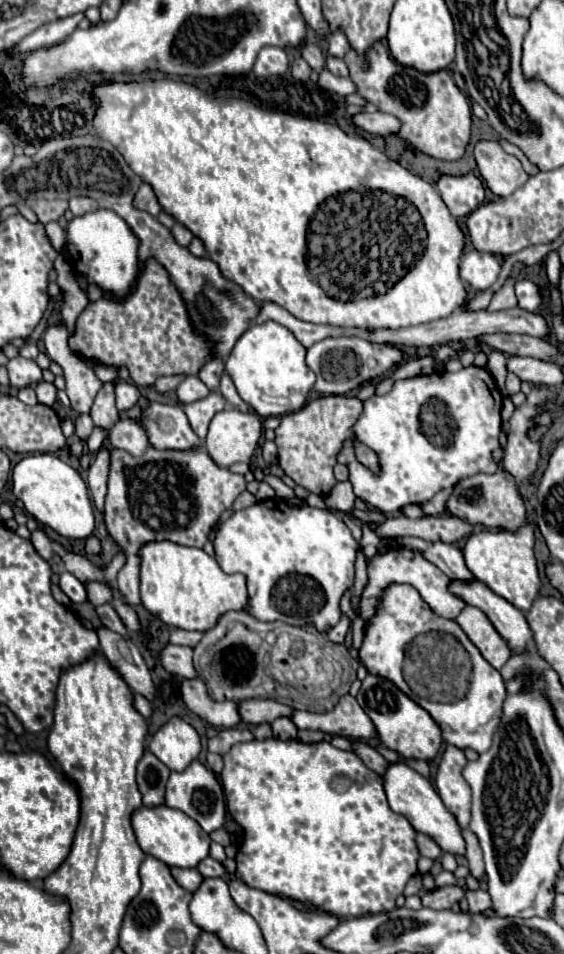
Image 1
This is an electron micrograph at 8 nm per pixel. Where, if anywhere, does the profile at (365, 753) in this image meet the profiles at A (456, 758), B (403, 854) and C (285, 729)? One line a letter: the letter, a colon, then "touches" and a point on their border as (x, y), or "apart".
A: apart
B: touches (365, 764)
C: apart

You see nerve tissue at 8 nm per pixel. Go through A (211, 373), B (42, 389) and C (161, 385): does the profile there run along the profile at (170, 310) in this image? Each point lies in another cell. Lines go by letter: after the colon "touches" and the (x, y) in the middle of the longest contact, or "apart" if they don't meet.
A: touches (202, 365)
B: apart
C: touches (168, 375)

